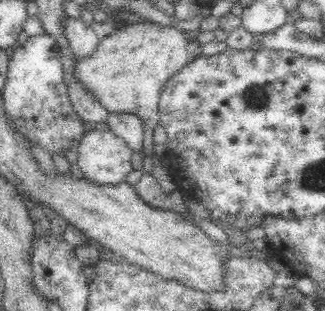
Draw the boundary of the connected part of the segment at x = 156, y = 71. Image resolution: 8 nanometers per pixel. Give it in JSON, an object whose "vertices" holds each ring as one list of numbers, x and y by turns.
{"vertices":[[139,22,126,25,121,31,116,30,99,40,98,46,84,58,75,60,72,67,72,79,80,83,108,112,131,113,139,116,146,128,147,150,153,147,153,132,159,126,158,101,167,80,181,71,199,53,201,44,194,40,187,40,185,34,177,27,159,25,153,22]]}

